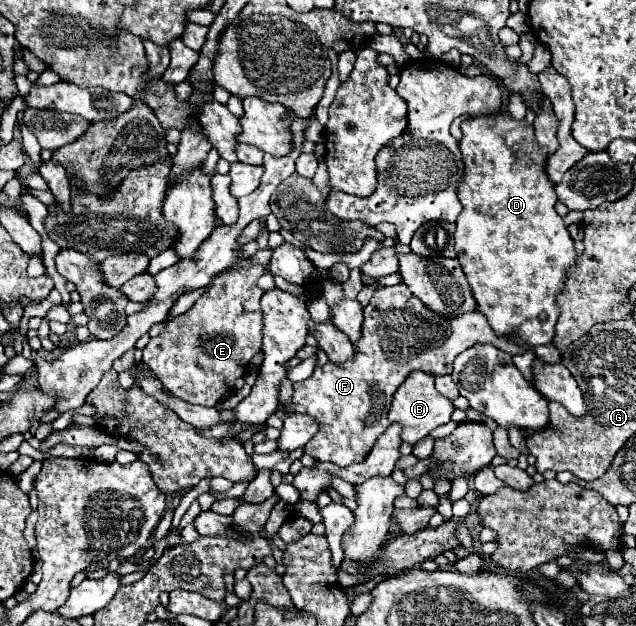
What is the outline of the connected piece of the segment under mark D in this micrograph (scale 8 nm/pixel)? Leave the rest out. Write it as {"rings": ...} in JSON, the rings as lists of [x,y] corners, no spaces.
{"rings":[[[508,114],[496,118],[470,118],[462,122],[464,138],[460,150],[464,158],[464,180],[458,190],[462,212],[456,220],[456,258],[472,286],[478,310],[488,318],[494,334],[510,342],[534,350],[536,344],[550,344],[556,334],[560,306],[556,296],[566,288],[568,270],[576,266],[576,252],[572,238],[556,214],[554,184],[544,174],[546,154],[540,150],[532,126],[526,120],[514,120]]]}

